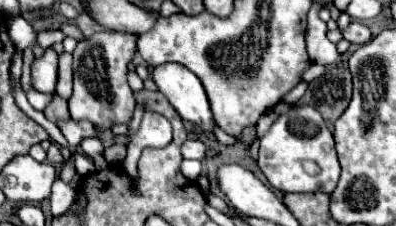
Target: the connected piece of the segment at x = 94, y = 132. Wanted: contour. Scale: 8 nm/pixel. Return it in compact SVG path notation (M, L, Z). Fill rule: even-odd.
M67 118L67 120L59 120L57 122L61 134L67 138L67 142L71 146L79 146L81 140L85 138L99 138L99 128L95 128L91 122L87 120L73 120L73 118Z

